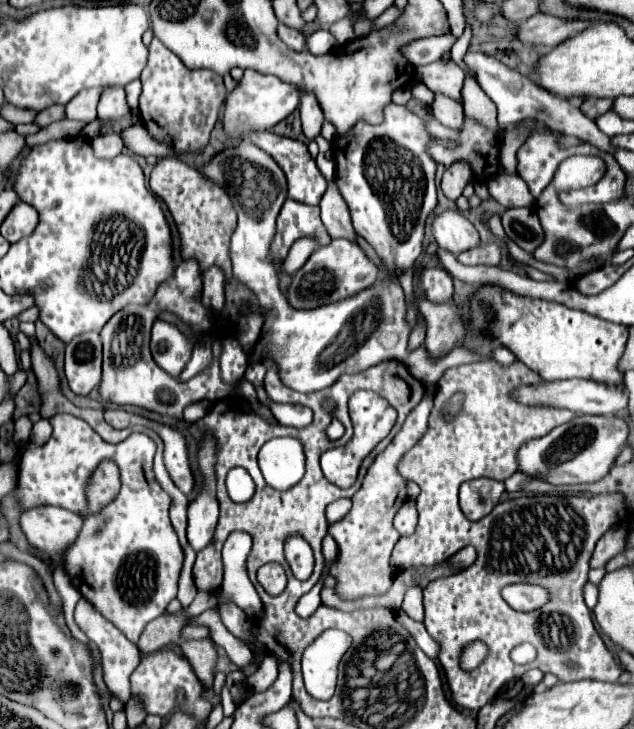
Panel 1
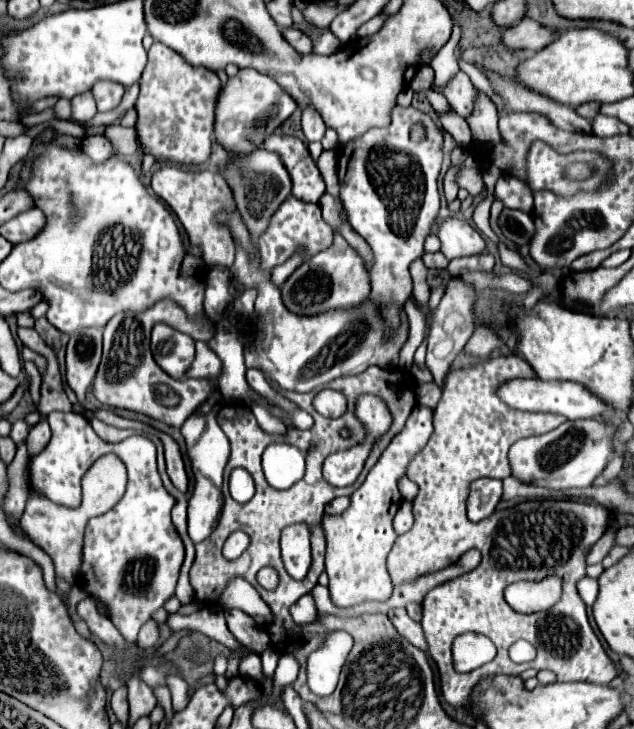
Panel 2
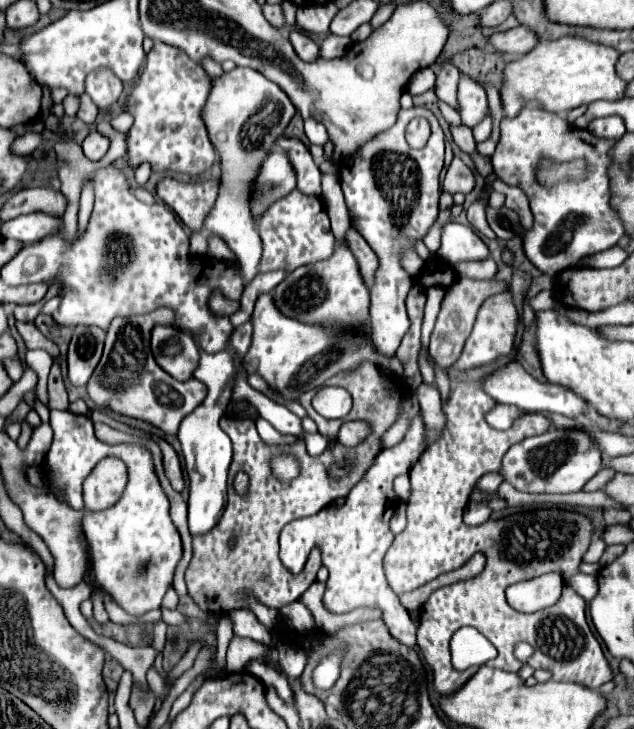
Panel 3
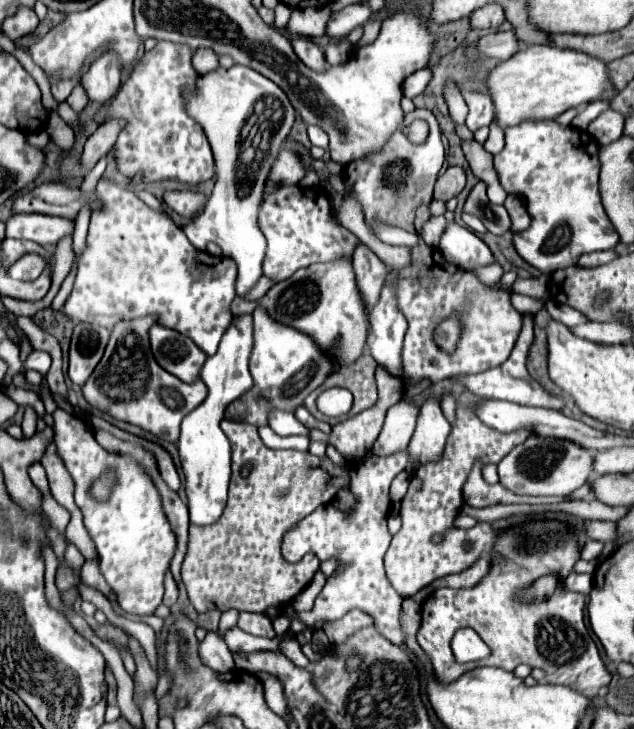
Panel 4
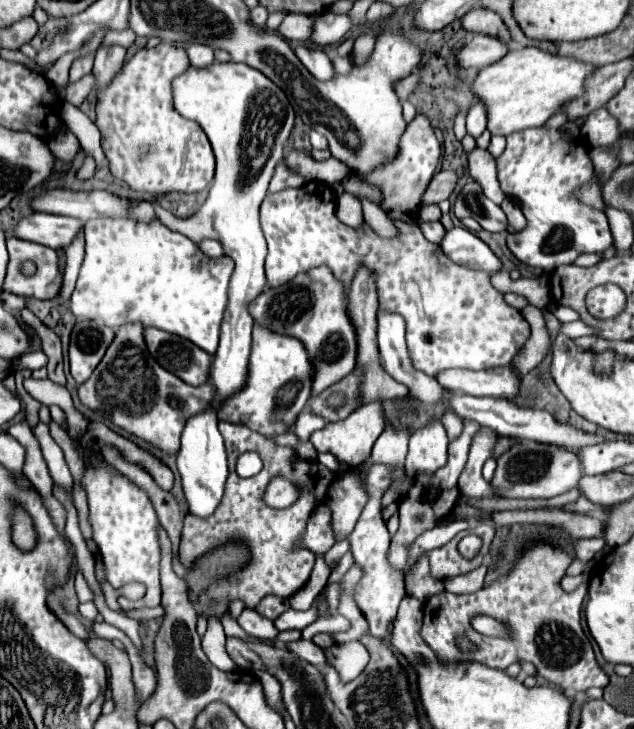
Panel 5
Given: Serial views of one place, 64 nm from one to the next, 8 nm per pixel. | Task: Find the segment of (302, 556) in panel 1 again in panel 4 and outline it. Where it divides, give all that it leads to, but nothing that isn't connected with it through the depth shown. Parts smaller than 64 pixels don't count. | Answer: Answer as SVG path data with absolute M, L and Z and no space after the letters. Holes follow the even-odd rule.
M400 452L388 458L374 456L372 462L356 466L356 470L350 472L352 478L352 492L358 498L358 506L350 518L346 518L342 512L338 512L332 504L316 508L310 516L306 516L288 536L284 538L282 552L286 560L300 560L300 556L312 552L322 562L336 556L338 564L348 564L340 574L332 574L318 594L314 608L301 614L297 612L300 622L313 627L322 620L338 620L342 618L350 608L360 608L362 612L368 612L374 618L374 628L392 644L402 644L404 634L398 624L400 620L400 604L402 596L392 588L392 584L386 578L384 572L384 554L390 546L392 534L386 528L386 518L390 510L390 498L388 488L392 480L406 468L408 452Z

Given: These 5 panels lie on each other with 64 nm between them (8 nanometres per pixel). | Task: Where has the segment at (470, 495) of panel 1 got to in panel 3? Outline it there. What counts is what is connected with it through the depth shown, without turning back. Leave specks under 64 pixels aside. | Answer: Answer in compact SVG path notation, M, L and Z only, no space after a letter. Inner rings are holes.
M488 472L488 474L484 474L484 476L478 480L478 486L480 486L480 490L484 490L484 492L488 492L488 494L496 494L500 482L502 482L502 476L500 476L498 472ZM470 502L468 504L468 508L466 508L466 512L464 512L464 524L468 524L468 526L478 526L478 524L482 524L482 522L486 522L488 518L490 518L490 514L492 514L492 510L488 508L488 504L478 504L478 502Z

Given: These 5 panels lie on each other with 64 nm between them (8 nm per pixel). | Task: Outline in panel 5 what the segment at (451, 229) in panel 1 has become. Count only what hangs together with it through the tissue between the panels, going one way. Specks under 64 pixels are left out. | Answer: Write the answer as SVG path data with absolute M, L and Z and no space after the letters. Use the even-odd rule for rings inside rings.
M462 226L448 230L440 246L444 254L460 266L484 270L488 274L502 270L502 262L498 260L498 256L476 234Z

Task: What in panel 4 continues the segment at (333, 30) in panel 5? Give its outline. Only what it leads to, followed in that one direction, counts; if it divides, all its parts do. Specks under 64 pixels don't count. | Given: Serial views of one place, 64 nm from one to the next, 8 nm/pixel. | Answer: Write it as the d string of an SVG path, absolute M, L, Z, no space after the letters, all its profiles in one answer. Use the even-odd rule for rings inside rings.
M354 4L340 12L334 12L326 24L326 36L332 40L340 40L348 36L356 26L362 26L370 16L370 8L364 4Z

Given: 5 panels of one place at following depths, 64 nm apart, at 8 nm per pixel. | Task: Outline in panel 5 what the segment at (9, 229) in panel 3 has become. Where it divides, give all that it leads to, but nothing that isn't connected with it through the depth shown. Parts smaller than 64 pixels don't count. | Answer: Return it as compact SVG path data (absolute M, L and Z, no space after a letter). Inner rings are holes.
M36 212L20 220L20 224L14 230L14 236L60 250L66 248L80 234L80 228L82 222L78 218Z

